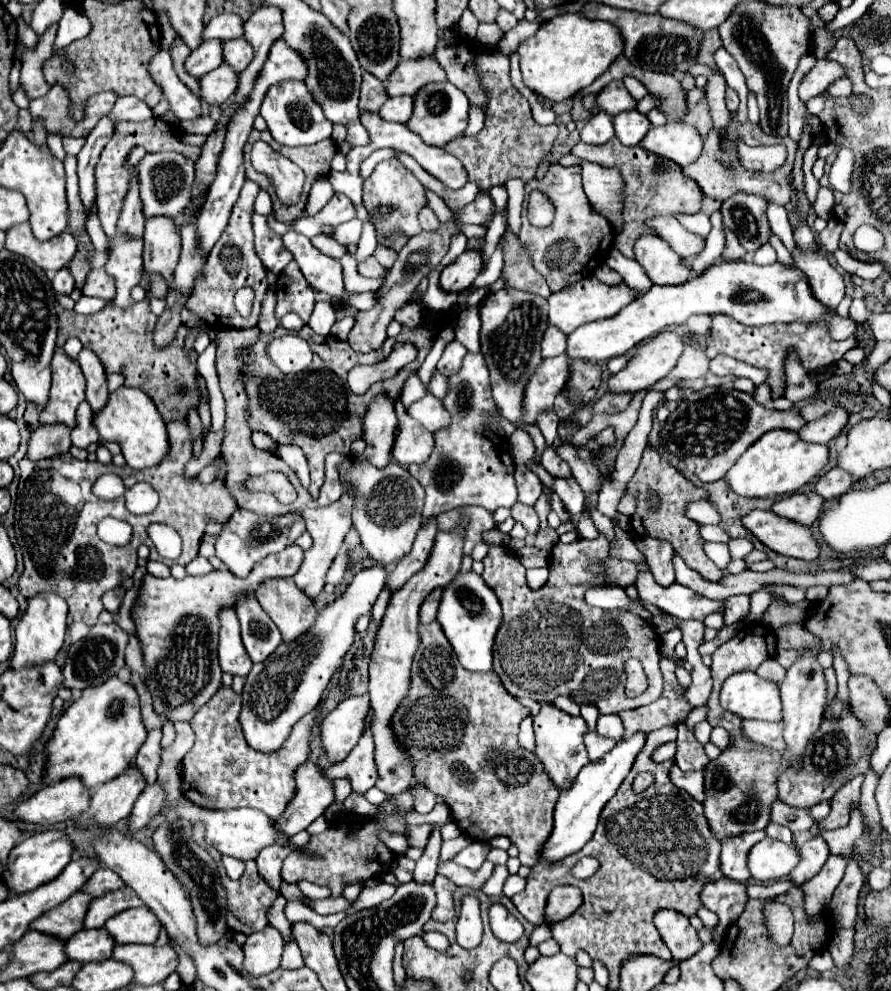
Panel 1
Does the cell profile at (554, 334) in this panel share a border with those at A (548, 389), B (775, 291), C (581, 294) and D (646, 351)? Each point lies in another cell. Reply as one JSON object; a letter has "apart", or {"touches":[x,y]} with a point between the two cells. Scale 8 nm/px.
{"A":{"touches":[554,356]},"B":{"touches":[566,343]},"C":{"touches":[558,328]},"D":"apart"}

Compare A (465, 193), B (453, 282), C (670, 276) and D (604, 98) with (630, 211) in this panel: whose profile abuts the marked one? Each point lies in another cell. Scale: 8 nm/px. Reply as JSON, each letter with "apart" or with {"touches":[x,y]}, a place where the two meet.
{"A":"apart","B":"apart","C":{"touches":[636,240]},"D":"apart"}

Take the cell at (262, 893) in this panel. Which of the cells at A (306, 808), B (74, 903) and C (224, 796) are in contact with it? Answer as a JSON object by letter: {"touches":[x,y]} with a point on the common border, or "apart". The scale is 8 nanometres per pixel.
{"A":"apart","B":"apart","C":"apart"}

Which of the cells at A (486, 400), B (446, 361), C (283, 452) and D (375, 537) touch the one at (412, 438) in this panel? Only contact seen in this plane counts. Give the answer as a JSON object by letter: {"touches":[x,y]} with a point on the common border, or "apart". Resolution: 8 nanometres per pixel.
{"A":{"touches":[428,456]},"B":"apart","C":"apart","D":{"touches":[398,462]}}

